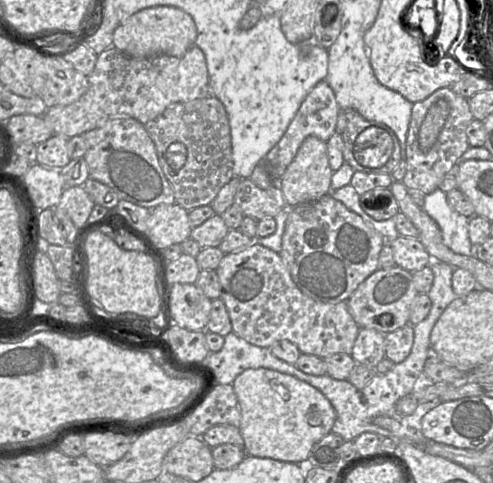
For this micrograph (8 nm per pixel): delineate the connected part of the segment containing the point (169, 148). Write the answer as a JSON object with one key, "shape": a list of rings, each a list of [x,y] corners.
{"shape":[[[213,95],[174,103],[145,127],[173,188],[175,203],[187,211],[211,205],[220,189],[234,177],[231,130],[223,103]]]}

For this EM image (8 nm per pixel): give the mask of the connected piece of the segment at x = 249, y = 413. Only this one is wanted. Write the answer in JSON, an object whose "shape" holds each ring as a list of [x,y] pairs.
{"shape":[[[250,368],[233,382],[241,412],[240,432],[246,455],[309,464],[312,448],[332,432],[336,412],[317,388],[297,377],[268,368]]]}

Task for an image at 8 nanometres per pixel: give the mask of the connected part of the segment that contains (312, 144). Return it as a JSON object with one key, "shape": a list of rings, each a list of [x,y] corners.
{"shape":[[[315,136],[307,137],[279,181],[288,207],[315,202],[331,192],[333,170],[329,165],[327,143]]]}

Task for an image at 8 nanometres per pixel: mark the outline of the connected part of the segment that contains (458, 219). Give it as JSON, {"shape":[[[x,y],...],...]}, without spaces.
{"shape":[[[437,188],[427,194],[422,208],[438,224],[445,246],[457,254],[474,255],[475,246],[468,234],[470,218],[450,206],[444,191]]]}

